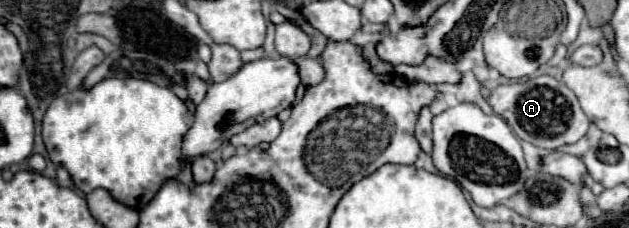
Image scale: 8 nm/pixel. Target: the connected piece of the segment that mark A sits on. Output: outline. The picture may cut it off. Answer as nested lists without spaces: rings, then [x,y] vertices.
[[[538,76],[526,82],[502,84],[492,90],[488,102],[494,112],[508,122],[508,126],[520,140],[546,150],[556,150],[564,144],[578,142],[590,126],[590,120],[582,112],[574,92],[562,80],[556,80],[552,76]]]

